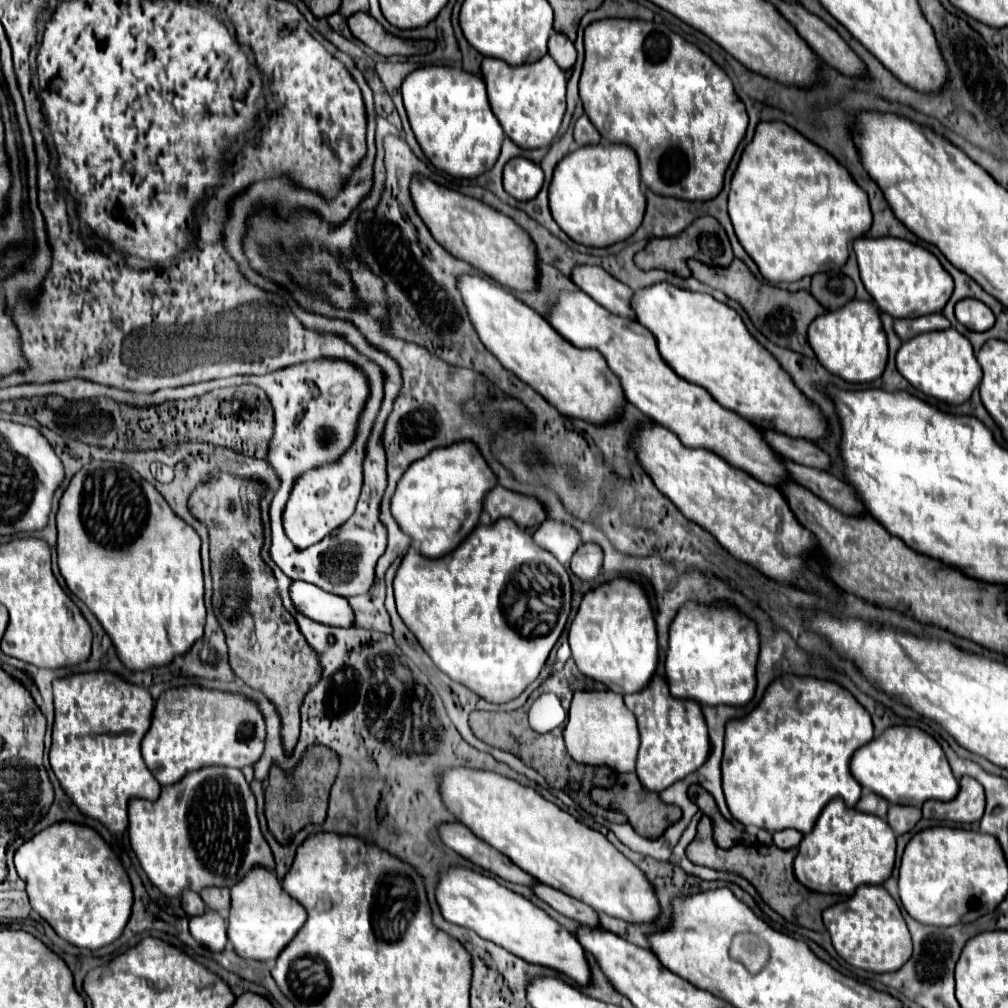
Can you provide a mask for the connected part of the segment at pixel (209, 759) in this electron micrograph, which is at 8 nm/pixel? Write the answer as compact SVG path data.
M200 687L170 689L154 705L150 731L142 739L142 759L156 781L166 787L204 767L254 765L264 751L264 737L264 719L256 703L246 697Z

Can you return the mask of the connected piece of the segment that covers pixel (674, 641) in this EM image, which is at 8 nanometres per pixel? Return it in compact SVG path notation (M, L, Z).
M684 603L670 625L666 679L672 697L694 699L700 705L742 707L754 697L758 631L752 621L726 605L704 607Z

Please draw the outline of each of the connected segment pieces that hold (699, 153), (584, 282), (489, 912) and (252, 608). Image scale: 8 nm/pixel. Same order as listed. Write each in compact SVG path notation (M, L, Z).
M640 19L594 21L584 31L584 47L586 47L586 59L584 59L584 69L582 69L582 77L580 77L580 99L582 99L586 115L590 117L590 121L598 129L598 133L610 143L624 143L636 151L638 161L640 161L640 179L656 195L676 197L676 199L686 199L686 201L710 201L710 199L714 199L722 191L724 173L726 173L726 169L728 169L728 165L736 153L736 147L740 145L740 141L746 135L746 125L748 125L748 115L746 115L744 103L734 93L734 87L732 87L732 81L728 79L728 75L708 55L704 55L696 45L684 41L678 33L670 31L664 25L656 25L656 23L640 21Z
M574 265L572 267L572 277L570 277L584 293L588 293L598 305L608 309L610 313L624 315L624 317L634 317L630 309L630 299L634 291L614 279L610 273L606 273L602 267L596 265Z
M452 865L444 873L440 873L440 879L436 883L436 901L440 905L442 917L448 923L472 929L482 939L504 947L506 951L522 957L528 963L544 965L566 973L580 985L586 985L590 981L584 949L576 941L576 935L556 923L522 895L498 885L492 877L486 877L466 867Z
M220 473L210 485L202 485L190 497L192 515L208 527L210 537L210 561L212 561L212 579L214 579L214 613L218 623L226 633L230 667L248 687L264 691L264 695L274 703L276 713L282 719L282 747L286 755L292 755L298 735L300 735L300 705L310 685L320 679L320 667L316 665L316 653L304 641L294 617L282 607L282 601L276 593L276 579L270 567L260 559L260 547L264 541L256 485L244 479L238 479L228 473Z

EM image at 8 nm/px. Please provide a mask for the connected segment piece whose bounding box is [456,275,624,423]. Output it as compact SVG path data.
M458 275L456 289L484 347L506 369L544 395L548 403L568 415L592 423L604 423L618 415L624 393L596 349L578 349L564 341L564 337L560 337L540 313L524 305L502 285L482 275Z

